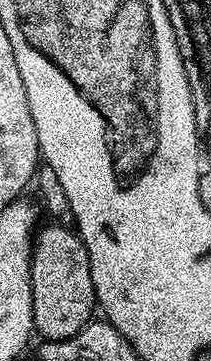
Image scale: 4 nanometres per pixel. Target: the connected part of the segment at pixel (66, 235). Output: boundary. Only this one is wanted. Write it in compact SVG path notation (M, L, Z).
M66 227L37 228L30 253L30 284L32 285L32 317L34 330L43 340L64 341L96 315L92 285L92 269L88 265L88 249L77 230Z

